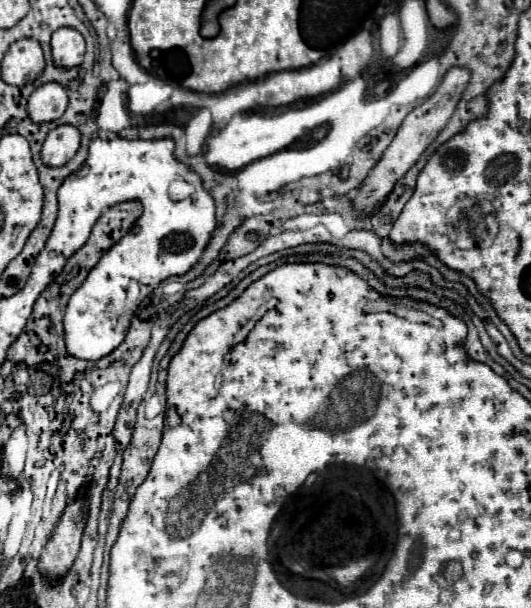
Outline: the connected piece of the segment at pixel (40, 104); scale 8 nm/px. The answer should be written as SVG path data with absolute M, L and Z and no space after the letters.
M53 81L53 83L45 83L45 85L37 87L31 93L27 111L35 123L47 123L47 121L61 119L67 105L69 105L67 89L61 83Z

